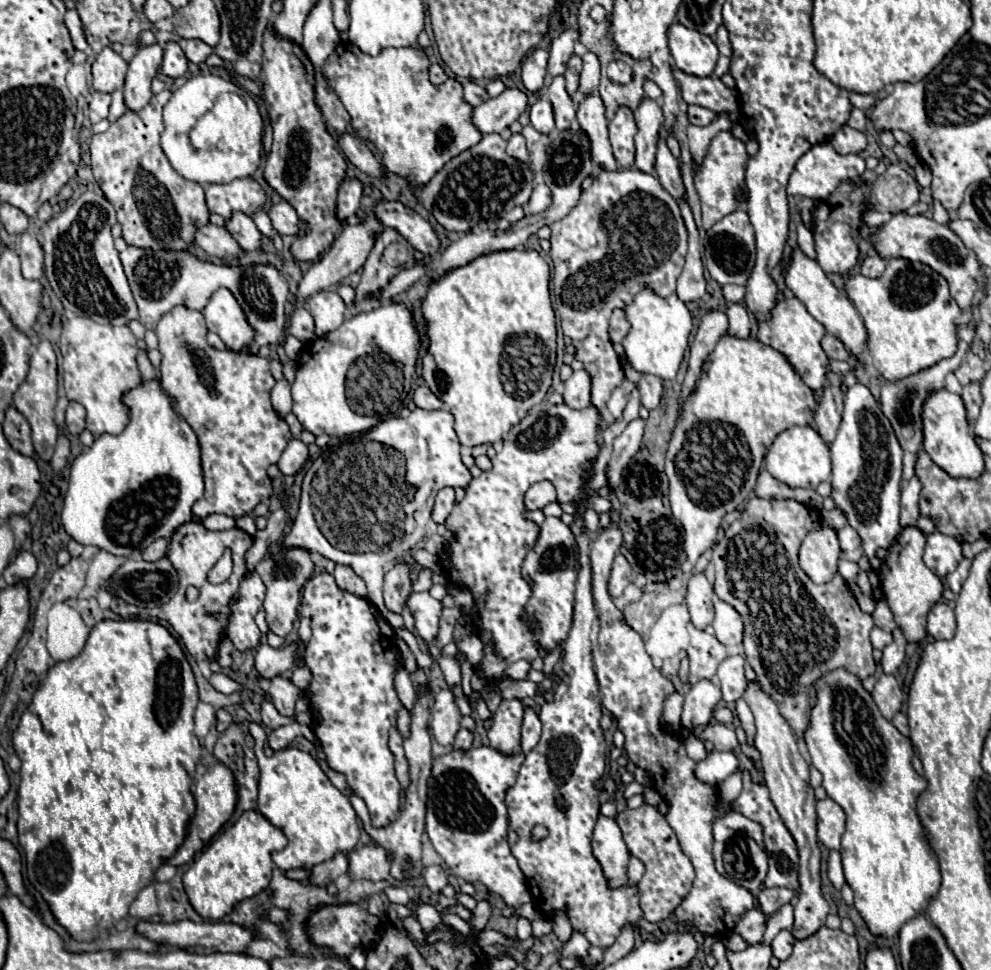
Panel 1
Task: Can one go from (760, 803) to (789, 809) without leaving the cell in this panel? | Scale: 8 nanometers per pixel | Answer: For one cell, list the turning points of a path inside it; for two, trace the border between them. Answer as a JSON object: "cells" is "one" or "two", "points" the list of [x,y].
{"cells":"two","points":[[764,784],[768,787],[770,800],[774,803],[778,814],[782,817],[792,838],[794,838],[797,848]]}

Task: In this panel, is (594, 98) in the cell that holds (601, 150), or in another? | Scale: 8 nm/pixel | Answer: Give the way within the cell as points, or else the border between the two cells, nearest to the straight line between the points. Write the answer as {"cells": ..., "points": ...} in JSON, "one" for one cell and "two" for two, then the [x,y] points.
{"cells":"one","points":[[601,124]]}

